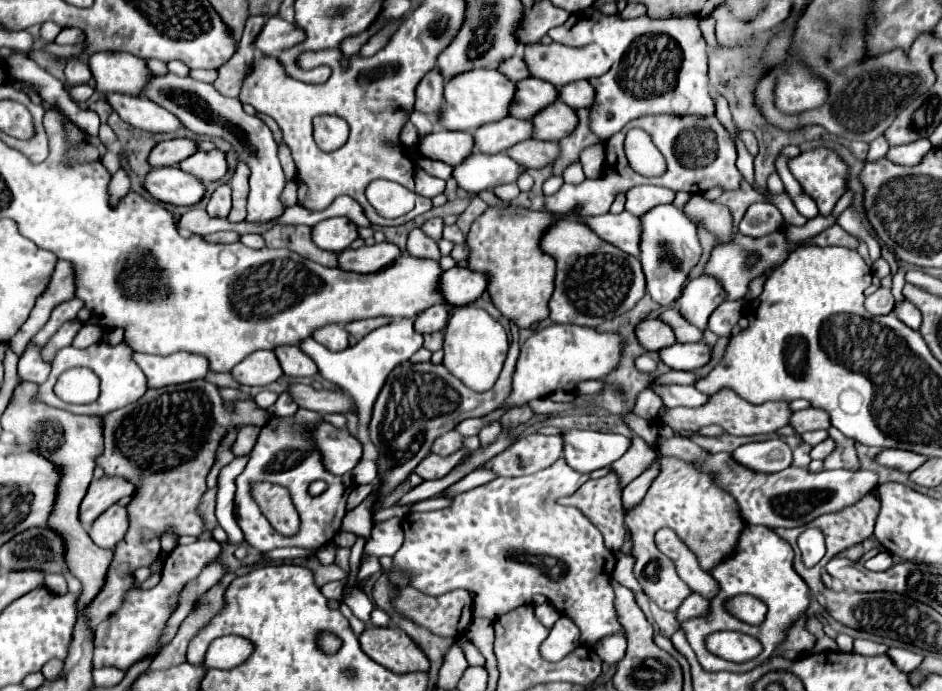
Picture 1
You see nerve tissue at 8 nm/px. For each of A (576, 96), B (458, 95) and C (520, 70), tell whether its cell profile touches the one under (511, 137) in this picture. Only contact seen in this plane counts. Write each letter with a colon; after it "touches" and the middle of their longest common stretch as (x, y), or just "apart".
A: apart
B: touches (489, 122)
C: apart

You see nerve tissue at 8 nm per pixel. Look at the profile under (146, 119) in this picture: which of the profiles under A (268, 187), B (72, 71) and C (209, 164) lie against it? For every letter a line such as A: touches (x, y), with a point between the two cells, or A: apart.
A: touches (165, 109)
B: apart
C: apart

